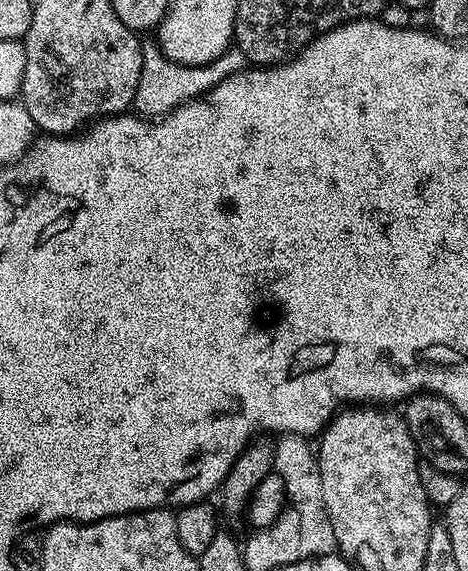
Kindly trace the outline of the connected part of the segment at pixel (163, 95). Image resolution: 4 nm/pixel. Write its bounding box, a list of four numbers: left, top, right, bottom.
[134,41,247,116]

